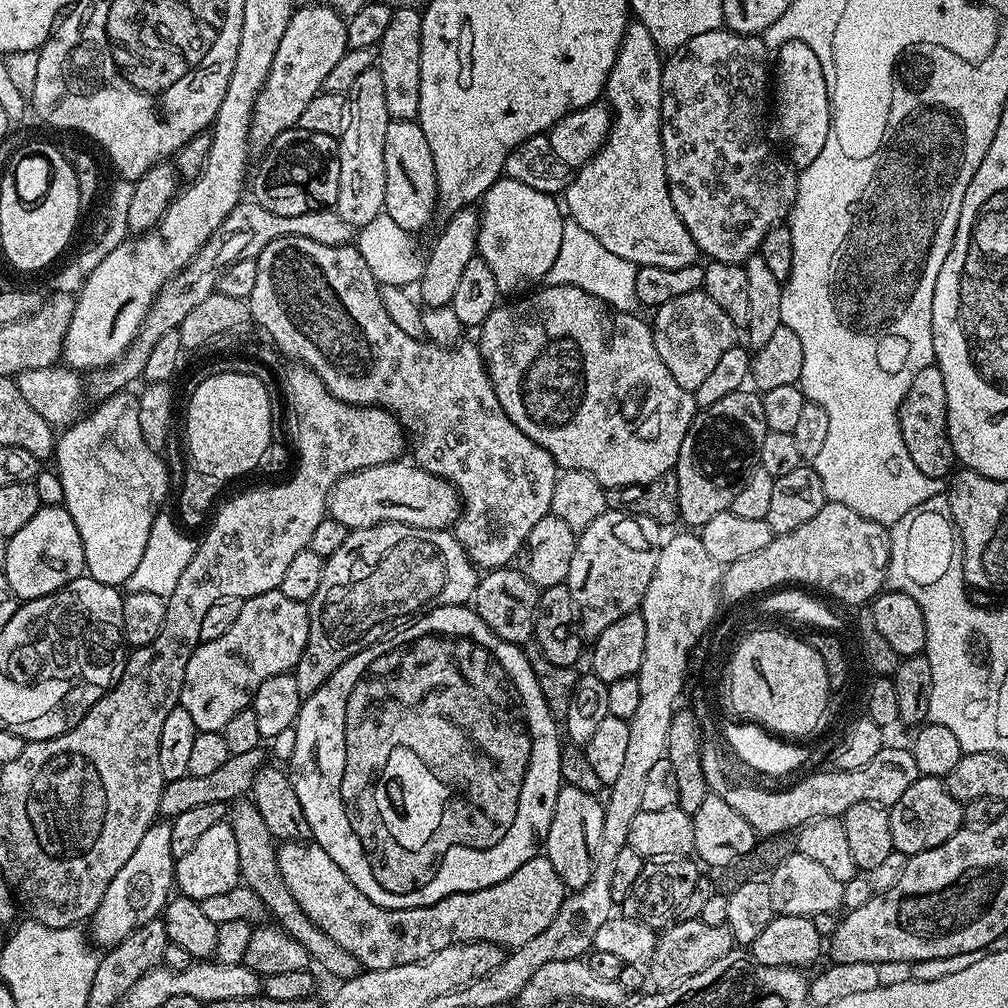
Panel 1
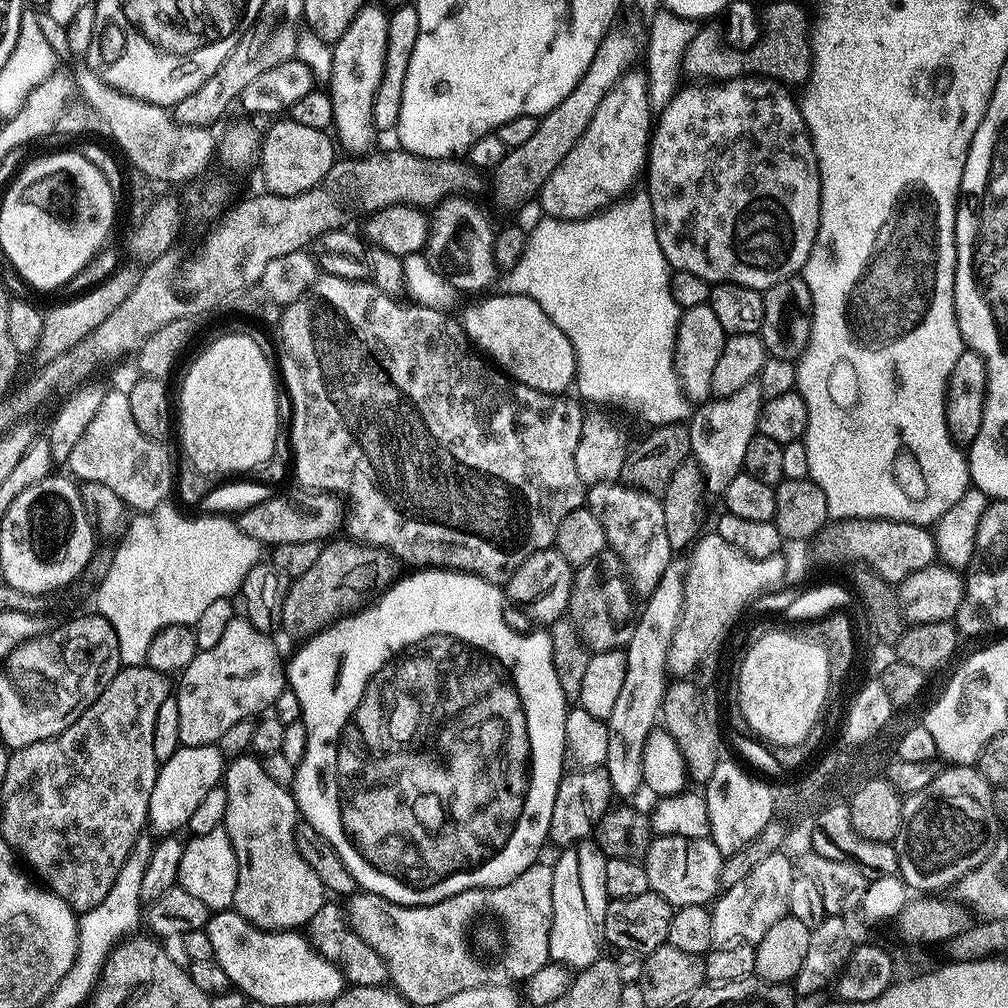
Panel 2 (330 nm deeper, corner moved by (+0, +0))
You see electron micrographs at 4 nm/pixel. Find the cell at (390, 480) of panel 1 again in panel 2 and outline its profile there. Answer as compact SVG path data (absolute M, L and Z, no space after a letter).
M300 490L297 493L297 496L274 494L268 501L239 513L235 517L236 525L240 527L242 534L250 534L264 546L275 546L286 542L327 541L333 535L331 532L341 525L341 503L335 495L325 492L311 493Z

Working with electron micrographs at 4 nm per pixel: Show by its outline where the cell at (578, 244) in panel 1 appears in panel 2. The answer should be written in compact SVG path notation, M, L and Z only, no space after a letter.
M640 190L640 192L633 191L631 194L625 195L623 198L611 203L607 208L600 209L599 212L595 212L592 216L585 216L582 220L558 220L555 218L543 218L537 222L533 228L530 228L528 232L528 241L526 242L526 251L522 254L522 258L518 261L518 266L507 269L506 275L508 276L504 280L503 291L509 296L525 296L530 298L534 302L538 302L538 306L542 306L542 310L546 310L546 314L550 318L550 322L554 322L554 326L558 326L558 330L562 330L562 334L566 334L566 338L570 338L570 346L574 346L574 354L576 355L576 379L574 381L575 391L580 391L582 395L588 400L593 400L593 405L596 406L608 406L604 404L625 404L628 408L633 408L634 411L640 412L642 419L648 423L648 426L659 426L661 424L679 424L687 421L691 417L694 411L693 401L689 400L687 393L680 388L680 379L676 373L676 363L674 362L674 350L676 349L676 331L680 325L680 313L682 311L674 302L674 294L670 290L670 282L672 277L670 275L670 265L668 259L662 254L662 246L658 246L658 234L656 233L656 223L654 222L654 214L652 213L652 207L650 206L650 198L647 191Z

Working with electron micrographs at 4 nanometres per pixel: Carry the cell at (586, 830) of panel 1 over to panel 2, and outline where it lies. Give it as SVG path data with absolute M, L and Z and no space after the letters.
M595 843L583 846L568 846L551 865L554 876L554 918L550 926L550 957L555 963L564 965L569 970L588 968L602 955L602 924L592 913L588 905L588 896L584 893L584 864L591 860L599 861L602 853Z

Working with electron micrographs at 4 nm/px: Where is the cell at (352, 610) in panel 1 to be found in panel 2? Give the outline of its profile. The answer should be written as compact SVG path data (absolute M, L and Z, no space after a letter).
M347 538L335 540L321 547L318 559L314 566L310 566L310 570L306 570L306 574L302 574L287 585L282 602L280 628L292 636L307 638L341 616L349 615L361 605L365 599L363 596L379 580L389 579L388 572L384 569L389 557L384 549L371 548L368 544L357 544L355 540Z

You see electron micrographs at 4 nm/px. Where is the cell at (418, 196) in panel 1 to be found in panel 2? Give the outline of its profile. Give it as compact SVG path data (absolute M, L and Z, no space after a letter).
M449 198L435 205L430 216L426 257L453 289L480 294L496 280L498 269L494 256L496 232L468 198Z

